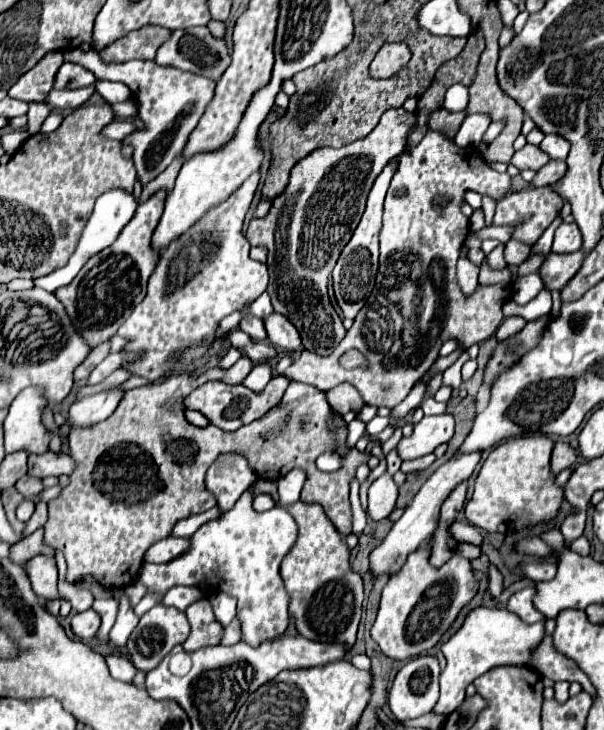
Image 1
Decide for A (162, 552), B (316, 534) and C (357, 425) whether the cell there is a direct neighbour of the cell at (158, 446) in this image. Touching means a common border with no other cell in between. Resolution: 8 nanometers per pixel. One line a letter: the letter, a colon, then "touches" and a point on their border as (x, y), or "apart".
A: touches (153, 544)
B: touches (325, 513)
C: touches (346, 438)

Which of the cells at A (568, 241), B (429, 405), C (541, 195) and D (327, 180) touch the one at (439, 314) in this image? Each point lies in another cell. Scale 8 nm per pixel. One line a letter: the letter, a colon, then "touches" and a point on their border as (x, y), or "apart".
A: apart
B: apart
C: touches (503, 196)
D: touches (326, 354)

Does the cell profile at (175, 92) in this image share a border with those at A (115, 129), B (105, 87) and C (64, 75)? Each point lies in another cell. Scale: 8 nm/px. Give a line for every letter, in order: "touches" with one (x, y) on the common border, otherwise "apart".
A: touches (127, 134)
B: touches (118, 82)
C: touches (82, 66)

